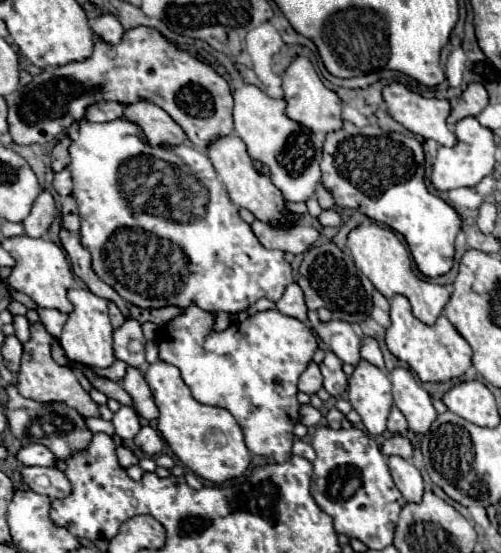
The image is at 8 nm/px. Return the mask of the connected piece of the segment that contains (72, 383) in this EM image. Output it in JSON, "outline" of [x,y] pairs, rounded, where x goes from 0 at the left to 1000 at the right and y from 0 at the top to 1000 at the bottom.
{"outline":[[[82,584],[62,588],[62,613],[58,620],[46,624],[46,649],[42,649],[42,667],[34,678],[34,703],[46,718],[82,725],[82,729],[98,729],[98,725],[118,725],[130,729],[134,736],[146,736],[162,747],[162,754],[198,754],[198,736],[182,725],[178,711],[166,707],[166,700],[158,696],[150,675],[138,664],[114,660],[102,646],[102,606],[90,599],[90,591]]]}

